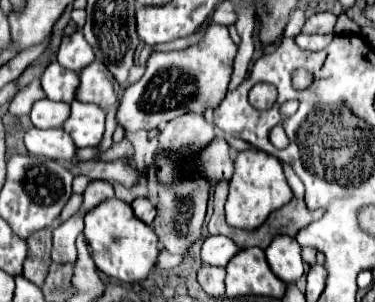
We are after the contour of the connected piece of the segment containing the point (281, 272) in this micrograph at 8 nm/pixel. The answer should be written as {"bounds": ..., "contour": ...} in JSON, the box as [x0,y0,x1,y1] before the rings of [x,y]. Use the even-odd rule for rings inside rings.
{"bounds":[266,235,304,283],"contour":[[[278,235],[266,249],[270,269],[284,283],[294,283],[304,273],[304,261],[300,257],[300,245],[288,235]]]}

